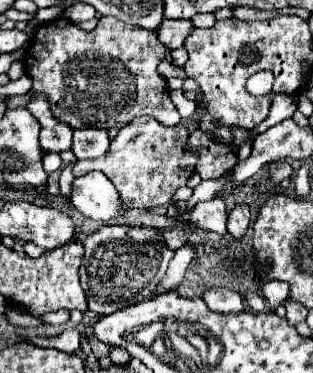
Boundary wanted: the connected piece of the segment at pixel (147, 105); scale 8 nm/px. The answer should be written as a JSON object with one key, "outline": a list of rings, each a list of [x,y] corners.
{"outline":[[[60,17],[48,25],[40,25],[32,37],[34,43],[38,43],[38,49],[24,53],[24,69],[34,83],[32,89],[48,97],[50,109],[58,121],[72,129],[122,129],[140,115],[152,115],[162,121],[162,125],[180,123],[180,113],[168,95],[166,79],[156,73],[158,63],[168,53],[168,49],[158,41],[156,31],[122,25],[122,21],[114,21],[110,17],[102,17],[94,31],[84,31],[76,23]]]}

